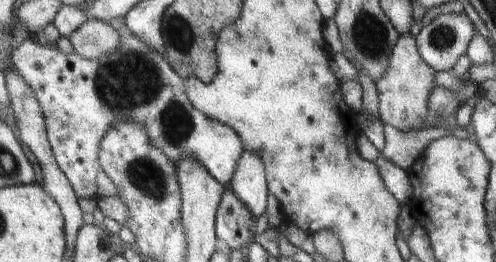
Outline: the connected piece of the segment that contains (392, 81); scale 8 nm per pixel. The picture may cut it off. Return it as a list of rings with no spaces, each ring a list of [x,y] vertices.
[[[399,35],[389,58],[389,69],[375,82],[379,96],[379,118],[386,125],[392,125],[399,131],[417,130],[427,115],[427,100],[430,91],[436,86],[434,70],[422,60],[418,52],[415,35]]]

